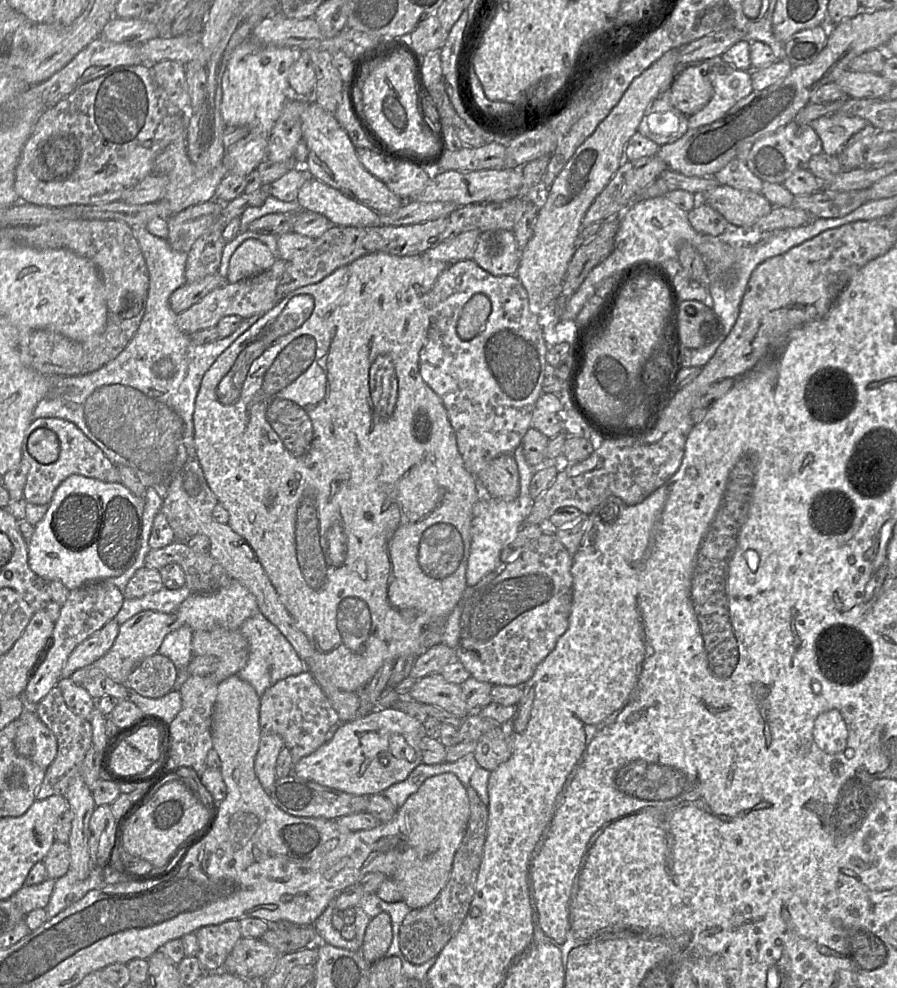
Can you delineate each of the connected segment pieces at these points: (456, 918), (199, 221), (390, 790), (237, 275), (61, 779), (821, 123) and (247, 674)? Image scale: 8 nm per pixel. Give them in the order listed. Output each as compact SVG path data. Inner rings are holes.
M470 785L467 786L467 794L470 803L470 817L468 821L465 836L455 853L452 870L446 886L439 893L437 898L429 905L412 909L404 918L399 931L399 946L403 956L412 964L420 965L433 957L437 957L444 946L452 939L452 937L460 929L464 919L466 918L470 905L474 896L475 883L479 873L479 868L482 861L484 844L487 835L488 823L488 806L485 805L475 789Z
M214 198L169 217L166 241L174 250L188 254L194 242L211 226L224 206L225 203Z
M421 763L412 770L404 781L391 785L381 794L384 794L396 808L400 808L412 794L417 792L426 779L445 773L440 771L446 771L446 769L437 767L437 764L426 765Z
M245 240L232 254L226 282L236 283L269 269L277 257L261 241Z
M58 686L37 703L36 714L54 733L57 739L57 754L54 761L46 768L44 779L36 792L37 800L44 800L53 795L65 796L71 779L79 771L85 755L92 746L92 727L88 720L73 713L66 705Z
M831 114L810 123L822 142L822 150L829 155L839 155L852 135L863 129L868 121L859 116Z
M260 611L248 618L239 630L249 644L249 657L245 667L237 675L250 683L260 697L276 682L306 670L305 664L291 643Z

